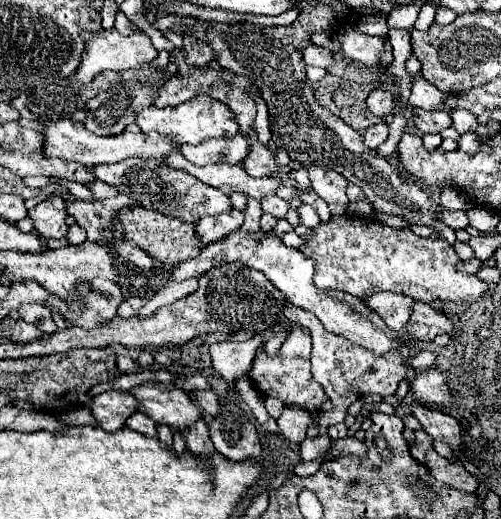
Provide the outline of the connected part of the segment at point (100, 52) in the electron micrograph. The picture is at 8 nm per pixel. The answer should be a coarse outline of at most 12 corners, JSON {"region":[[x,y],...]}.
{"region":[[143,30],[123,36],[83,32],[85,52],[73,76],[125,72],[151,64],[159,52]]}

